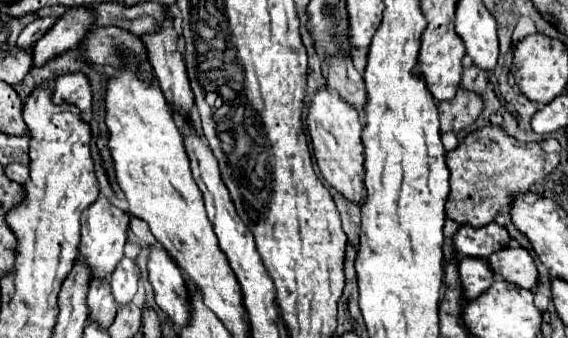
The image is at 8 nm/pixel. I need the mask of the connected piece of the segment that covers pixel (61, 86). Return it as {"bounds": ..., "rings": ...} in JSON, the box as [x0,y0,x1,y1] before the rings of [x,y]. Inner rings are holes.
{"bounds":[53,74,91,122],"rings":[[[65,74],[55,80],[53,88],[55,104],[75,104],[83,122],[91,122],[91,86],[83,74]]]}

